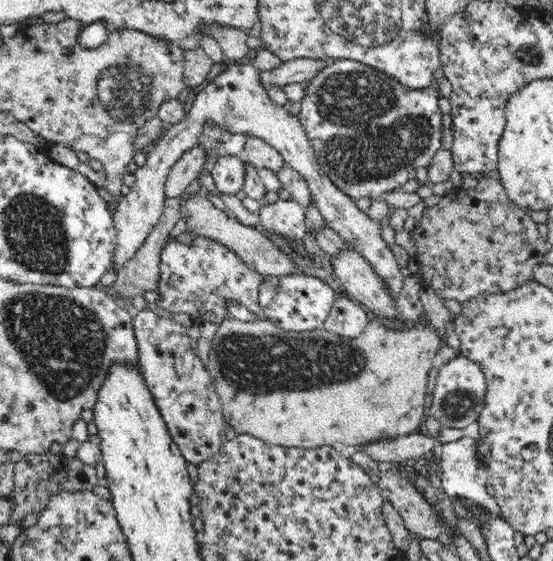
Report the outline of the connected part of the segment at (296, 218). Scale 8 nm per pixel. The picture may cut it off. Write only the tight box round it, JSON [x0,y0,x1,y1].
[260,195,306,244]

